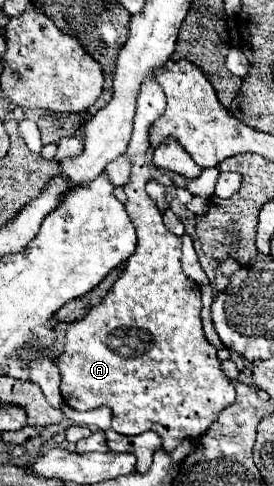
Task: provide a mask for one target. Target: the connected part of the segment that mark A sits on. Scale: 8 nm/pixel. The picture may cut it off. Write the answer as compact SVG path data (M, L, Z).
M147 77L137 101L133 137L125 151L125 155L131 159L131 175L123 187L127 193L125 207L137 227L137 249L125 263L121 277L115 281L103 301L95 305L83 319L69 323L65 333L65 349L55 357L55 365L61 373L61 395L69 407L77 411L91 411L101 405L109 407L113 411L113 431L121 435L141 435L145 431L155 431L163 439L163 449L171 453L183 439L201 437L217 419L221 409L235 401L235 389L219 367L221 361L217 359L217 349L205 339L201 325L199 285L189 281L179 265L181 237L165 229L161 211L145 191L145 185L151 179L147 129L155 119L161 117L163 109L163 89L153 77Z

